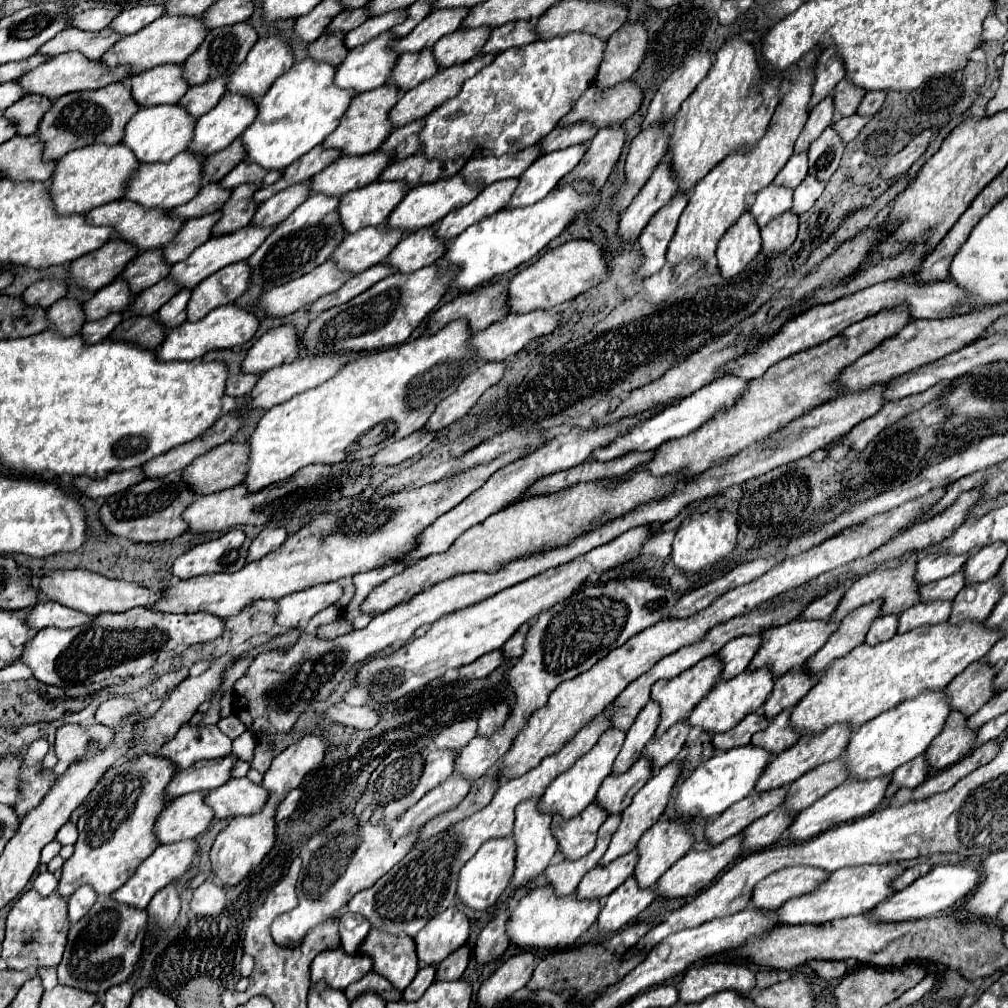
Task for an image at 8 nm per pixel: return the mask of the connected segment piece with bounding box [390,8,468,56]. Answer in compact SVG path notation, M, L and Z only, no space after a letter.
M436 10L432 14L428 14L408 36L392 42L392 50L402 56L402 52L422 52L430 46L434 46L442 36L456 32L460 28L460 22L464 20L464 16L468 14L468 10Z

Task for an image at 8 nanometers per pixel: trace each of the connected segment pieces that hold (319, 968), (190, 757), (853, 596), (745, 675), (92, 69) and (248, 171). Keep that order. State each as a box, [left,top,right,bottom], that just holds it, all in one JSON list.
[[310,948,372,990],[158,726,232,770],[830,558,918,622],[688,668,774,734],[18,52,128,100],[220,162,282,190]]

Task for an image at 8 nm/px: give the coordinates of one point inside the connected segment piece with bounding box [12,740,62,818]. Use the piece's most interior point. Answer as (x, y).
(35, 781)

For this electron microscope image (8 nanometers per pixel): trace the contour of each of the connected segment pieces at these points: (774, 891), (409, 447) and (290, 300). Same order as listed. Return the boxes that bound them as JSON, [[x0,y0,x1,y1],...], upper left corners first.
[[750,866,830,910],[370,432,434,468],[256,260,352,318]]

